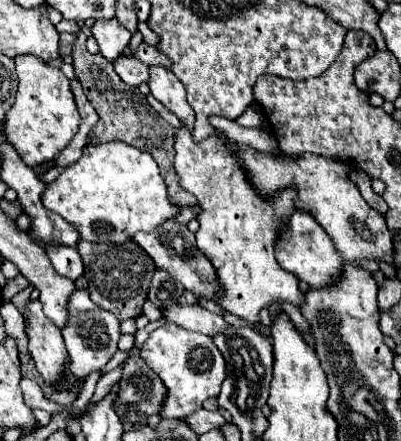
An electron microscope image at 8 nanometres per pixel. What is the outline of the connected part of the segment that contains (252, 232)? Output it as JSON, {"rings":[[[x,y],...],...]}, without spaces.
{"rings":[[[182,125],[174,145],[174,167],[180,175],[180,187],[190,191],[202,207],[196,215],[196,221],[200,223],[196,241],[198,249],[208,257],[216,271],[216,303],[224,311],[256,325],[260,323],[260,309],[264,307],[274,303],[304,305],[304,293],[298,287],[298,279],[292,273],[286,273],[274,255],[280,223],[294,213],[296,191],[284,189],[274,199],[262,199],[246,181],[240,161],[226,149],[218,135],[222,135],[222,131],[216,129],[210,139],[194,145],[192,131]]]}

